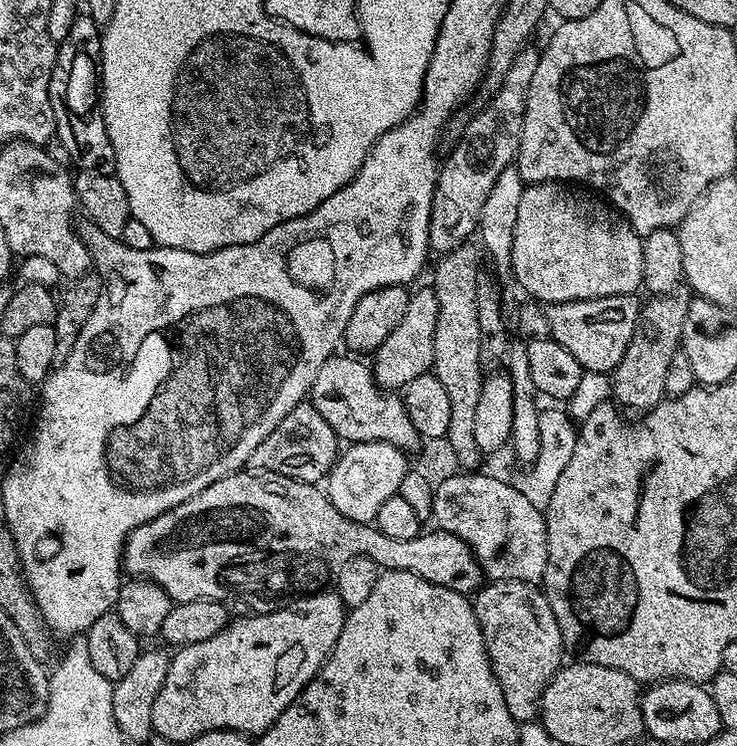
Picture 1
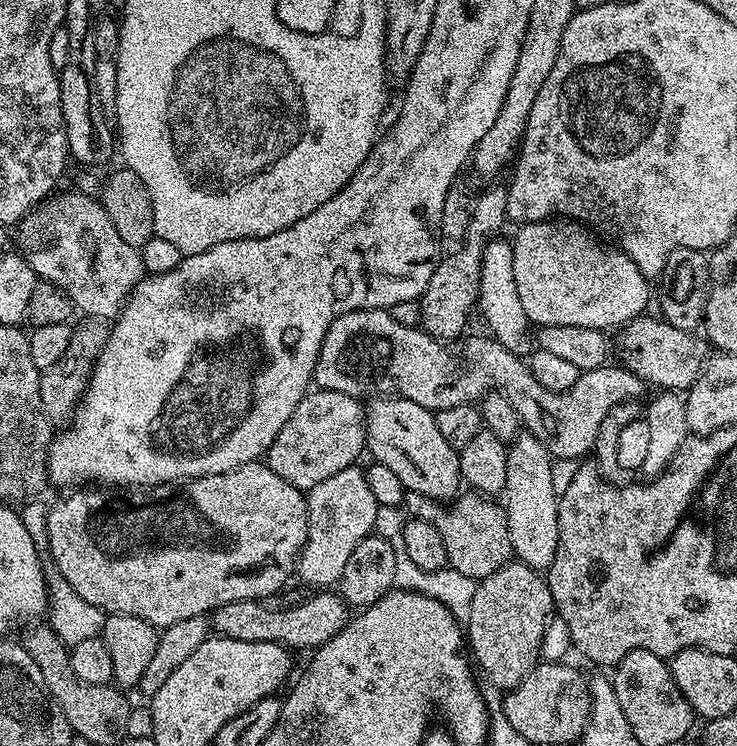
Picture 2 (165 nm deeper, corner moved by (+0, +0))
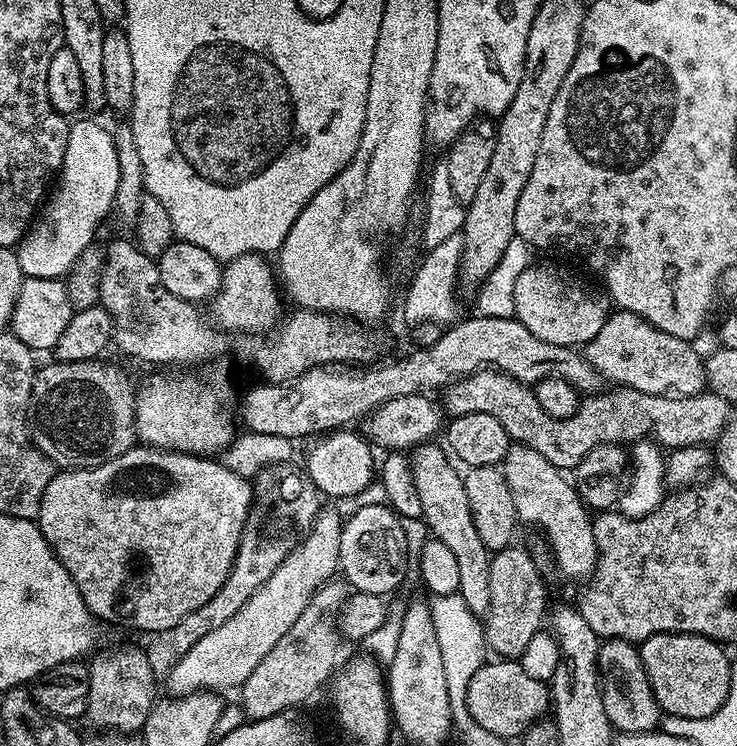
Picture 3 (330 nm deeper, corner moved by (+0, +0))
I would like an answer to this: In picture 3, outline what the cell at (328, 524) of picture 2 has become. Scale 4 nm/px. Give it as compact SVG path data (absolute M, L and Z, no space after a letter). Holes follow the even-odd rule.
M328 510L321 511L312 523L311 532L301 539L286 562L282 562L282 566L278 566L278 570L274 570L274 574L270 574L270 578L262 582L254 594L250 594L246 606L242 606L234 618L218 626L218 630L213 630L195 646L190 646L188 652L175 657L176 665L168 672L169 693L172 696L202 691L224 694L227 688L239 689L246 678L250 678L258 662L262 662L262 658L274 650L282 634L286 634L286 630L298 622L313 594L337 575L343 529L342 516Z

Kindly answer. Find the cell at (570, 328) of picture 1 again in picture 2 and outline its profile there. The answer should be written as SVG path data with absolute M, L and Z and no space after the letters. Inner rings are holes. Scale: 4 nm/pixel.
M645 314L637 316L621 331L621 334L620 354L623 367L628 368L637 378L647 382L649 385L657 384L655 386L657 389L687 390L691 388L692 383L700 377L700 372L704 369L704 365L708 363L710 345L707 339L686 330L675 329L674 326L668 324L659 315Z

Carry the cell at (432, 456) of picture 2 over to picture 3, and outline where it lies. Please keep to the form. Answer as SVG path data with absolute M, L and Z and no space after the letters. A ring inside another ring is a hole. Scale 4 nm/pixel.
M429 442L419 444L410 452L414 486L422 502L422 520L423 523L428 523L428 528L432 531L429 532L431 539L442 542L453 552L454 563L458 565L460 597L466 602L466 606L470 606L470 610L474 610L476 616L483 618L490 610L492 558L478 534L478 529L474 526L474 514L470 514L464 477L459 471L456 473L457 465L450 459L449 453L441 445L440 448L436 442Z

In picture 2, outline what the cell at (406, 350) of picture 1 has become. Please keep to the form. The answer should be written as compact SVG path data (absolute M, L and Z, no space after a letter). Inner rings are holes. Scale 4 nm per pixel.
M500 186L500 188L488 188L485 190L484 193L481 194L481 196L477 195L473 202L473 214L470 218L470 224L469 224L469 230L467 232L467 236L463 238L462 243L459 245L461 247L457 250L457 252L452 252L447 255L445 255L439 262L436 263L436 269L434 270L434 274L430 274L430 282L426 282L426 290L422 295L420 295L419 301L420 301L420 324L422 325L424 331L429 332L431 336L438 336L442 340L454 340L460 337L463 337L465 335L466 329L464 327L468 324L468 319L471 318L472 312L474 316L474 309L477 307L478 304L478 297L480 294L480 267L482 266L482 254L484 253L484 248L486 245L488 245L488 241L493 239L497 235L496 232L499 230L500 227L503 226L503 224L506 224L506 221L508 220L508 215L506 214L506 198L508 197L508 189L507 187Z

